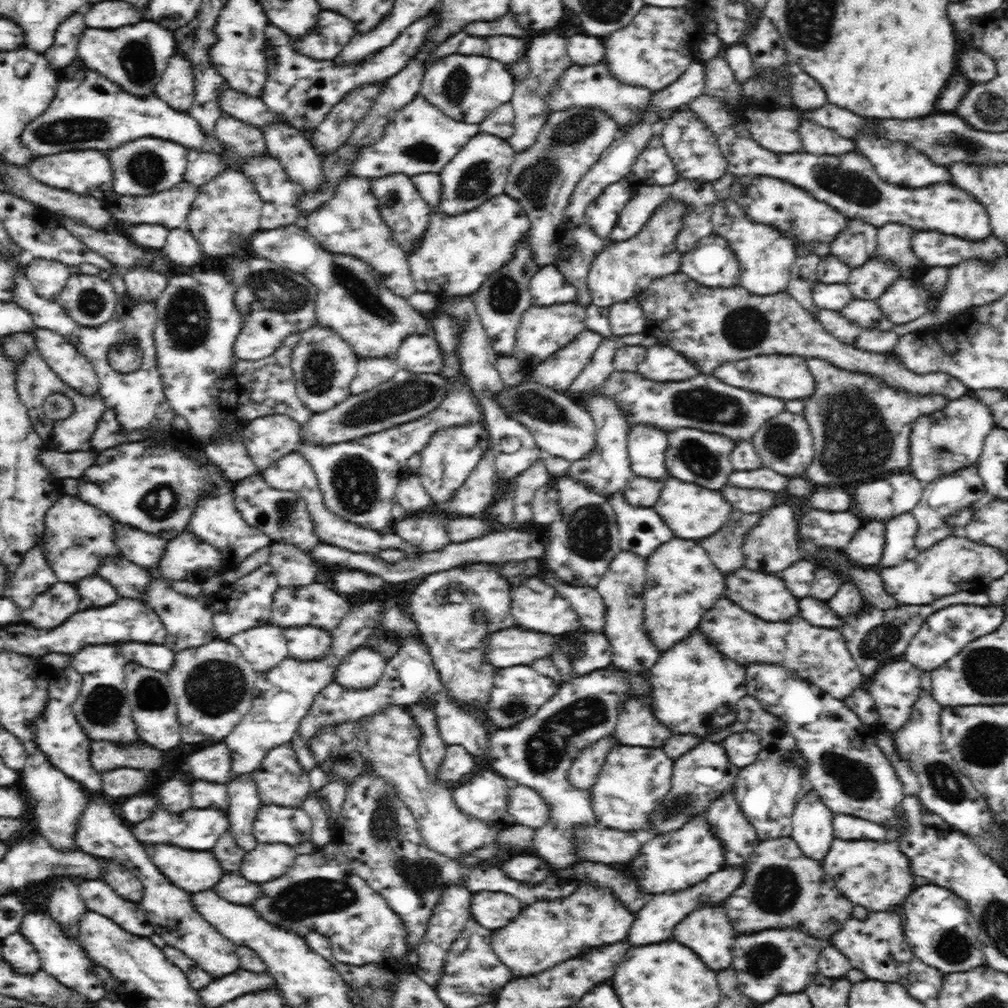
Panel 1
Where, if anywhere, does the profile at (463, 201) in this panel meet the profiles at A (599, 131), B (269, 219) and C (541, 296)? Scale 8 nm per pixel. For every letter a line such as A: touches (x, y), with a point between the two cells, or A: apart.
A: touches (508, 173)
B: apart
C: apart

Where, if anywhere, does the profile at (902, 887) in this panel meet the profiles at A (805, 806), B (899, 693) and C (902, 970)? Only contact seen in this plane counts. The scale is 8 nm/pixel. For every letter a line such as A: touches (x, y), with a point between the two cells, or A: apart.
A: touches (827, 851)
B: apart
C: touches (883, 910)

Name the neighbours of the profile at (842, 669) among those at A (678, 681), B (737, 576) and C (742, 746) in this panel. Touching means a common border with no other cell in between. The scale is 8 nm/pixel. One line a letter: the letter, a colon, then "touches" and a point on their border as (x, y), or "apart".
A: touches (718, 650)
B: touches (755, 615)
C: apart

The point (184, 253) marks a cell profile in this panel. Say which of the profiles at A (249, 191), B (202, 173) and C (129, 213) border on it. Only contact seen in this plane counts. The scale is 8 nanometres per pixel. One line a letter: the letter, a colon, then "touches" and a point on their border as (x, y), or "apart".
A: touches (197, 241)
B: apart
C: touches (178, 228)

